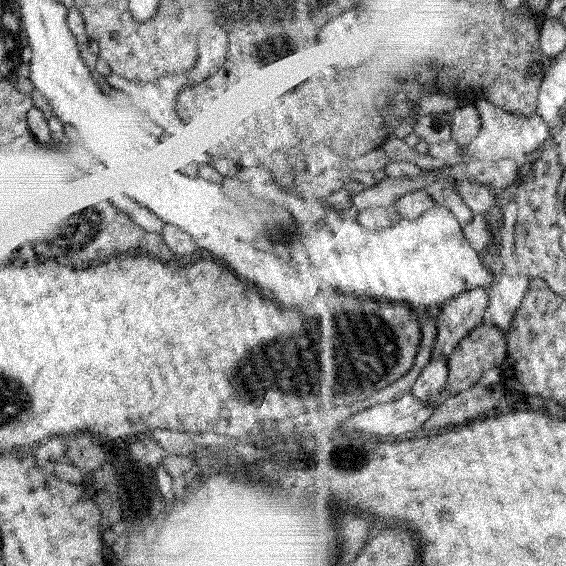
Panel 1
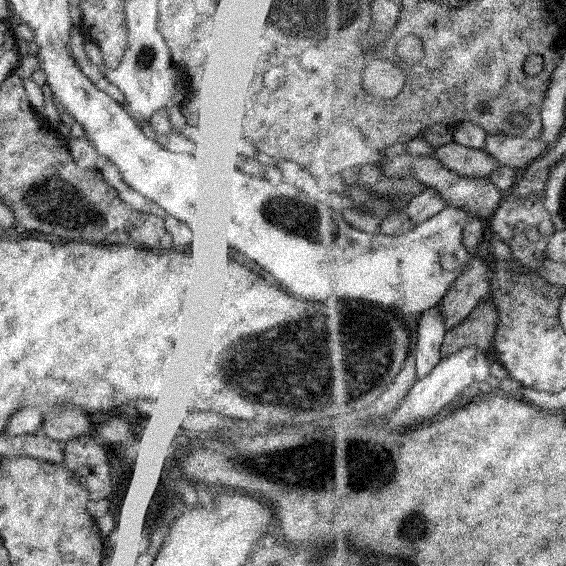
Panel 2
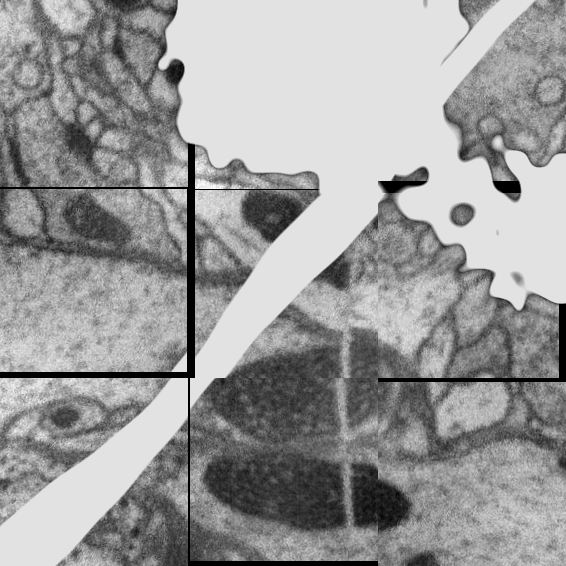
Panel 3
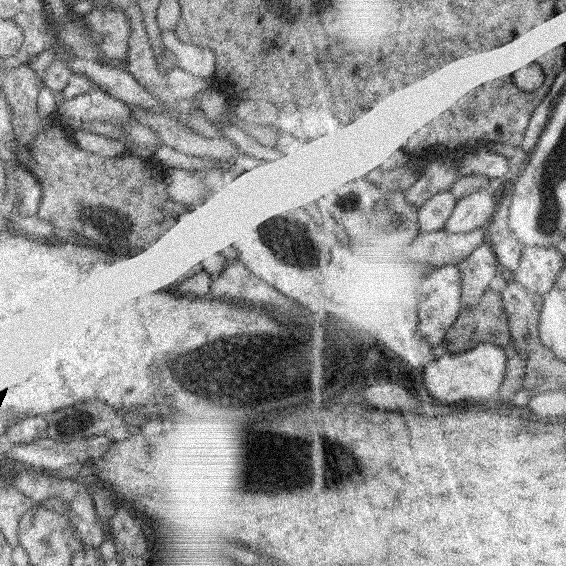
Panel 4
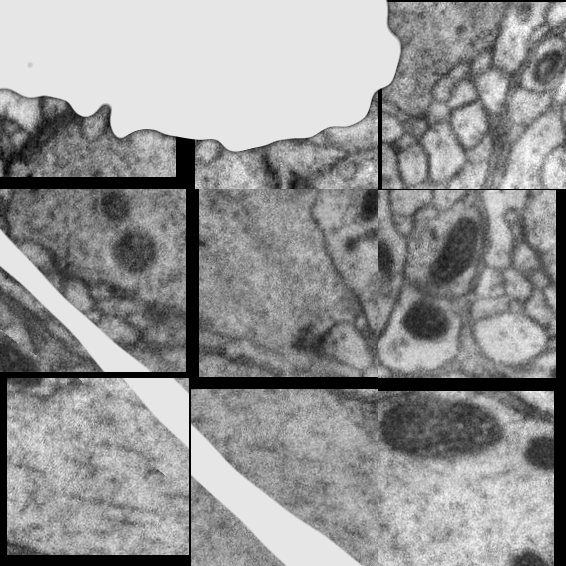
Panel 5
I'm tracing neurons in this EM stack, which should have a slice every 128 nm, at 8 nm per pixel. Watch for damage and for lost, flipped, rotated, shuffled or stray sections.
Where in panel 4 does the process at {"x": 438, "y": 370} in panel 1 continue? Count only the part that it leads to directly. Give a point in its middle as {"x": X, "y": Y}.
{"x": 442, "y": 294}

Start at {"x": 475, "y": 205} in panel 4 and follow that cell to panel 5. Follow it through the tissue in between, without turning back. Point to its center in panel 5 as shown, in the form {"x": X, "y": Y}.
{"x": 473, "y": 125}

